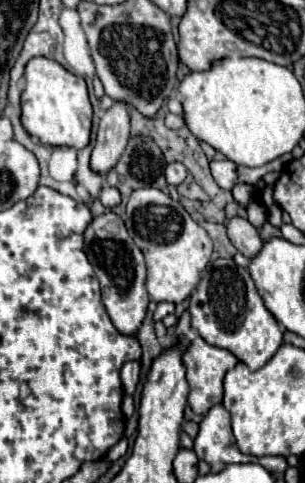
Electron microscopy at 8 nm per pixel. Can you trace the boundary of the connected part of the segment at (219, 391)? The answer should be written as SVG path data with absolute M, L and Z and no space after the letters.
M201 336L191 338L189 348L183 356L185 368L187 368L187 382L189 382L189 406L195 414L207 414L213 406L223 402L223 376L229 368L233 368L239 360L223 348L207 344Z

